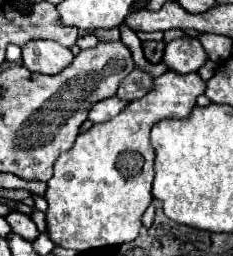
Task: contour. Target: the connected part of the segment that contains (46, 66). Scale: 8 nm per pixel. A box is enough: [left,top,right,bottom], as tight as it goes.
[23,41,73,73]

